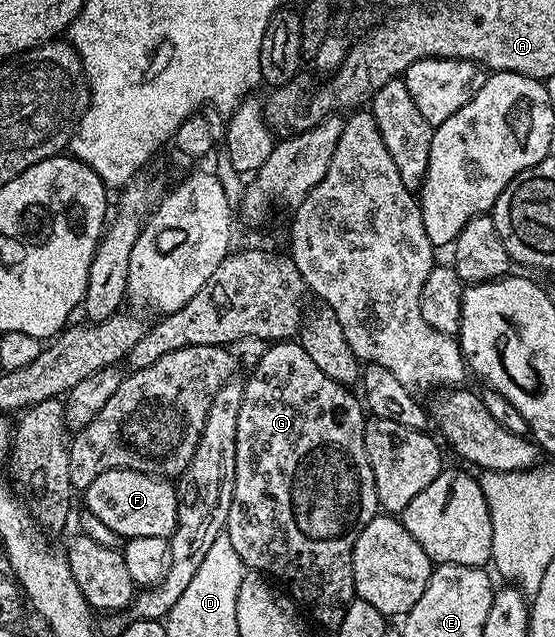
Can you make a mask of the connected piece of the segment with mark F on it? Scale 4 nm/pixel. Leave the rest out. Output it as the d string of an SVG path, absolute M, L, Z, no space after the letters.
M119 467L110 469L94 481L82 492L83 506L98 521L103 521L114 529L125 540L136 537L162 537L168 539L176 528L178 517L178 497L176 488L167 478L159 475L147 475L134 469Z

